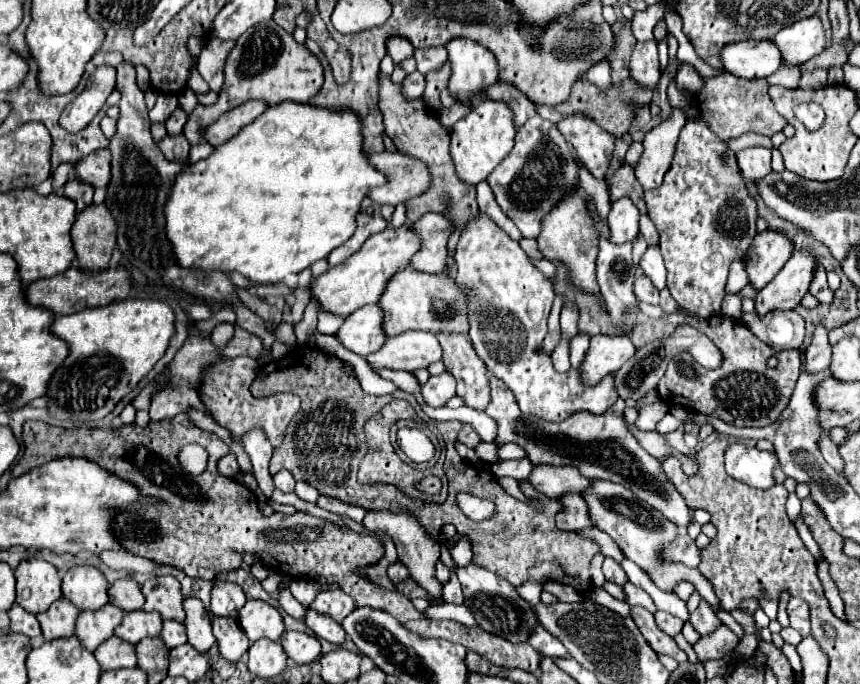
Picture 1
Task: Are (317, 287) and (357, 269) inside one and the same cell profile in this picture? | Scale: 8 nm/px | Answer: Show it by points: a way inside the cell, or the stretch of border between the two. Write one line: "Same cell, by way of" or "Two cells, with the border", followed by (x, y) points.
Same cell, by way of (337, 285)

